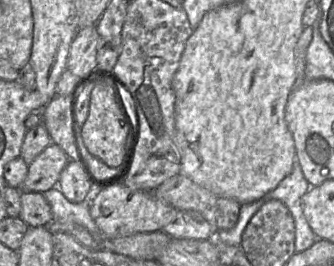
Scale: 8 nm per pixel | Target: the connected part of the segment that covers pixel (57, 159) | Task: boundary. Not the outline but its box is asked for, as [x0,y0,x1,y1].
[19,143,69,193]

